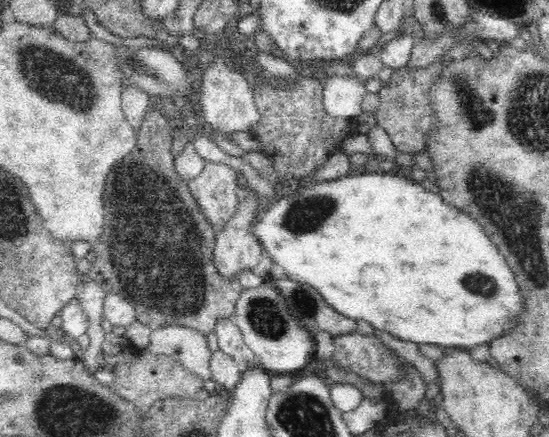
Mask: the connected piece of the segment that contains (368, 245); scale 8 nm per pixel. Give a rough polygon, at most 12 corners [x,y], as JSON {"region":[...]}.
{"region":[[402,176],[280,191],[255,237],[336,312],[470,349],[524,311],[484,229]]}

